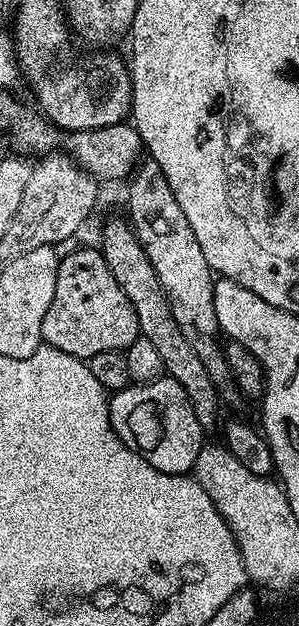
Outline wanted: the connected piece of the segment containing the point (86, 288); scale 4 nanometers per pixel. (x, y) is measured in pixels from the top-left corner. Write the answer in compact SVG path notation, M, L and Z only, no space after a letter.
M84 247L60 259L54 301L42 321L42 333L47 346L85 361L106 349L124 351L140 335L138 317L99 250Z

